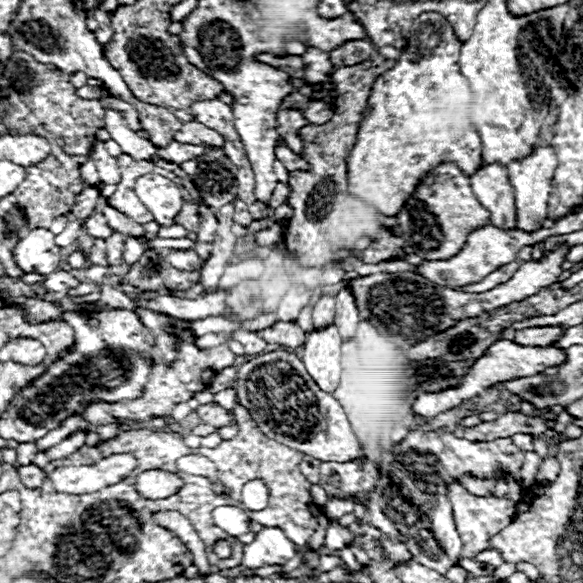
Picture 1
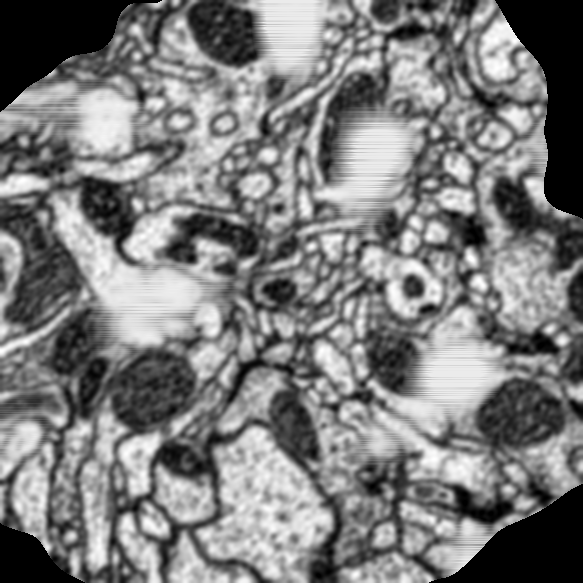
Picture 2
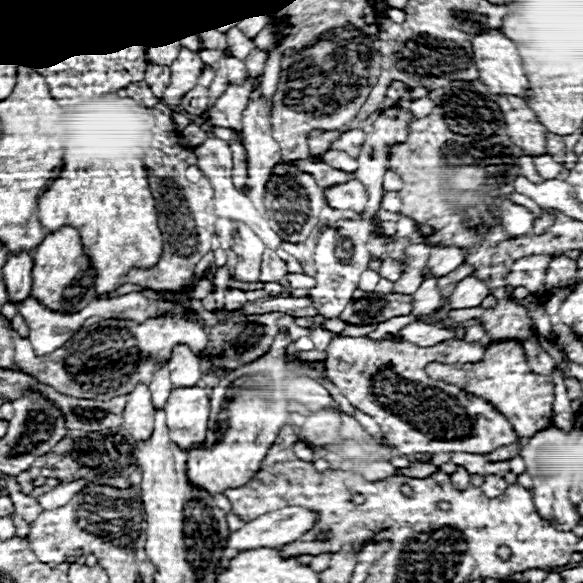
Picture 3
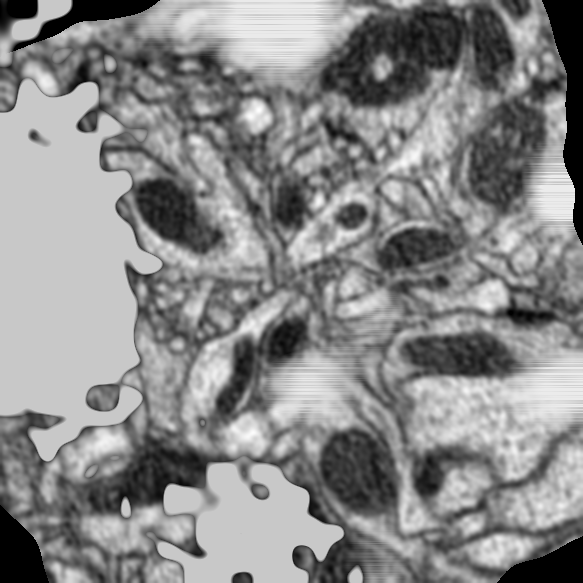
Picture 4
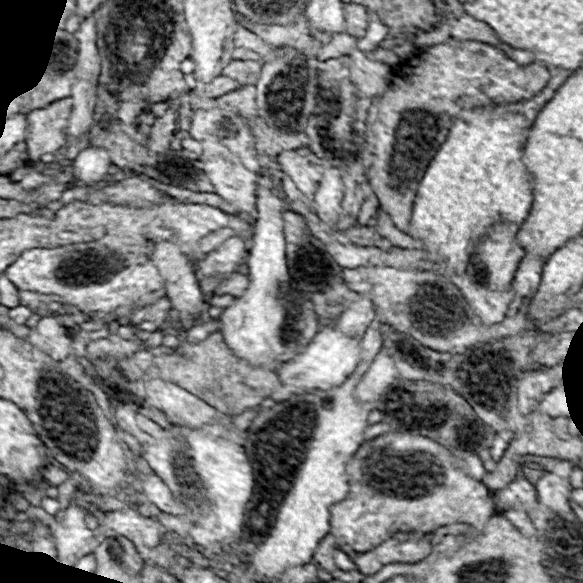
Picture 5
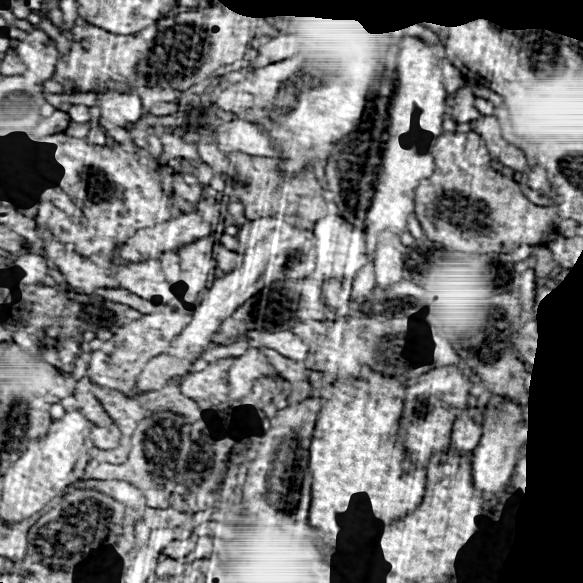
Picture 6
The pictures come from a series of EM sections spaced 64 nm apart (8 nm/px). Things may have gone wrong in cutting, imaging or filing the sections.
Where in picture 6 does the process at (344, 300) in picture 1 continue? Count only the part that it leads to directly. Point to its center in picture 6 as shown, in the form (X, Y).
(364, 280)

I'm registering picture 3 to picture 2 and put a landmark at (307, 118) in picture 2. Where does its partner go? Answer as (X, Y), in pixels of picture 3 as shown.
(406, 443)

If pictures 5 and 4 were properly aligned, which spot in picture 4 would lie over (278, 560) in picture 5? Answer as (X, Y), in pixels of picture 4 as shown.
(92, 535)

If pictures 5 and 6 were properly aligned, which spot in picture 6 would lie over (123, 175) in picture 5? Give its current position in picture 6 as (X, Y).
(62, 282)

